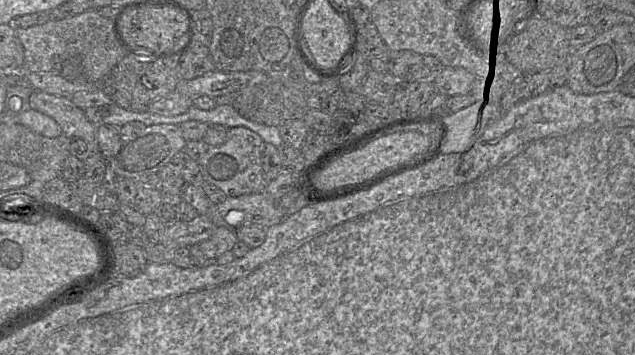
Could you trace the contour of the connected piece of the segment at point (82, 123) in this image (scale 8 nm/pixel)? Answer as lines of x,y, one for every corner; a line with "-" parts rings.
33,91
29,103
30,109
52,118
65,137
82,139
89,145
97,146
97,126
87,119
84,110
77,107
71,98

